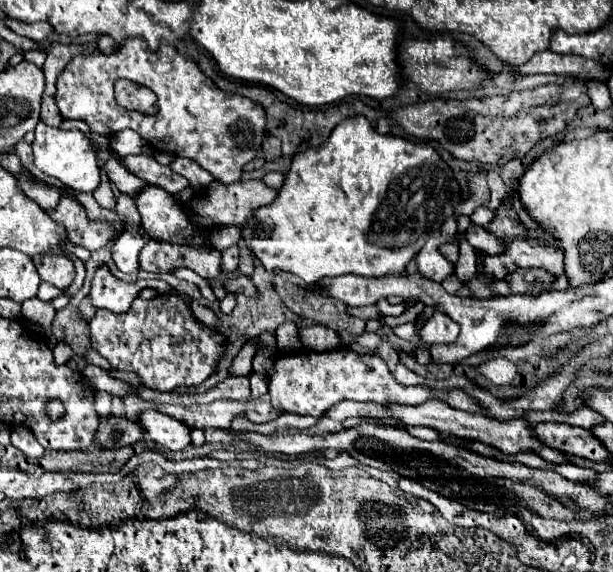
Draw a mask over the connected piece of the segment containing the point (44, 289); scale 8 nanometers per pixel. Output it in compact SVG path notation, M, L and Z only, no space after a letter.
M41 283L41 285L39 285L39 293L37 293L37 297L39 297L41 301L45 301L45 303L51 303L55 297L59 297L62 293L63 291L54 285Z

